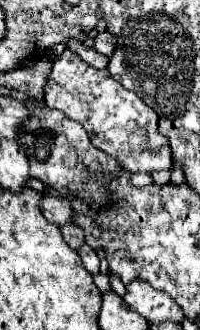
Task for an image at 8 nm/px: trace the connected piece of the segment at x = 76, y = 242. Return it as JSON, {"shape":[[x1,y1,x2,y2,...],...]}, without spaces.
{"shape":[[68,223,68,225,62,225,60,231,62,231,66,243,68,243,74,251,78,251,78,249,82,247,82,243,84,243,84,231,82,231,78,225]]}

